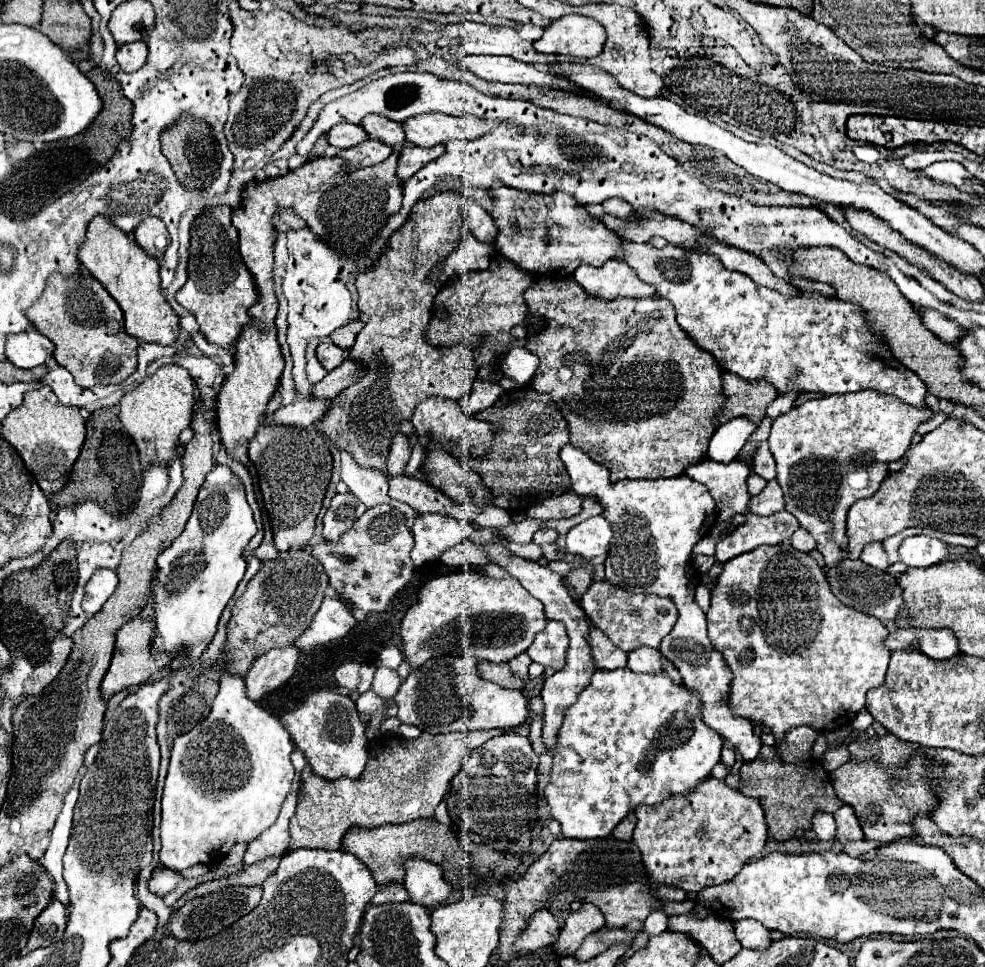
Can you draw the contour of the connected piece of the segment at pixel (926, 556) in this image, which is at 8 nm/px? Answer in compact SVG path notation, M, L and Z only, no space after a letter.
M920 534L904 538L904 542L898 548L898 554L908 568L930 568L950 558L950 546L938 538Z

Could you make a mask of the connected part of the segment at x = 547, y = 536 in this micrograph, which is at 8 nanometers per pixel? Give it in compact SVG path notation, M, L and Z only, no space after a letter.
M540 528L534 534L534 544L548 544L548 542L556 542L558 540L558 532L554 528Z

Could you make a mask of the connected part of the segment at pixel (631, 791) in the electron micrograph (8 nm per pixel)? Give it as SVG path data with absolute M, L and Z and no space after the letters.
M630 668L596 670L590 686L564 712L556 746L550 750L554 762L544 796L552 818L560 822L566 838L604 838L638 804L656 806L670 794L688 794L694 790L720 762L722 746L724 738L702 722L698 692L684 684L674 684L666 674L636 674Z

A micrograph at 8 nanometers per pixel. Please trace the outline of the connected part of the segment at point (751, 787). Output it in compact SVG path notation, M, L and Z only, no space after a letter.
M762 746L760 754L752 762L744 762L740 766L738 790L762 804L768 832L776 840L788 840L796 834L796 830L810 830L814 812L824 810L834 814L842 806L842 800L838 800L832 788L830 774L824 770L820 760L808 760L806 764L786 764L778 758L776 748L772 746Z

